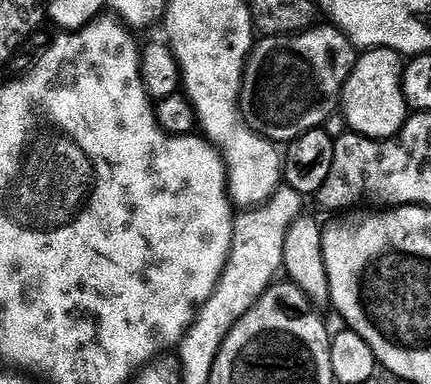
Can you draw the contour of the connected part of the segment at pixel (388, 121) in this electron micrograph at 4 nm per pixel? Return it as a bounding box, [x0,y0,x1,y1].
[340,49,410,139]

